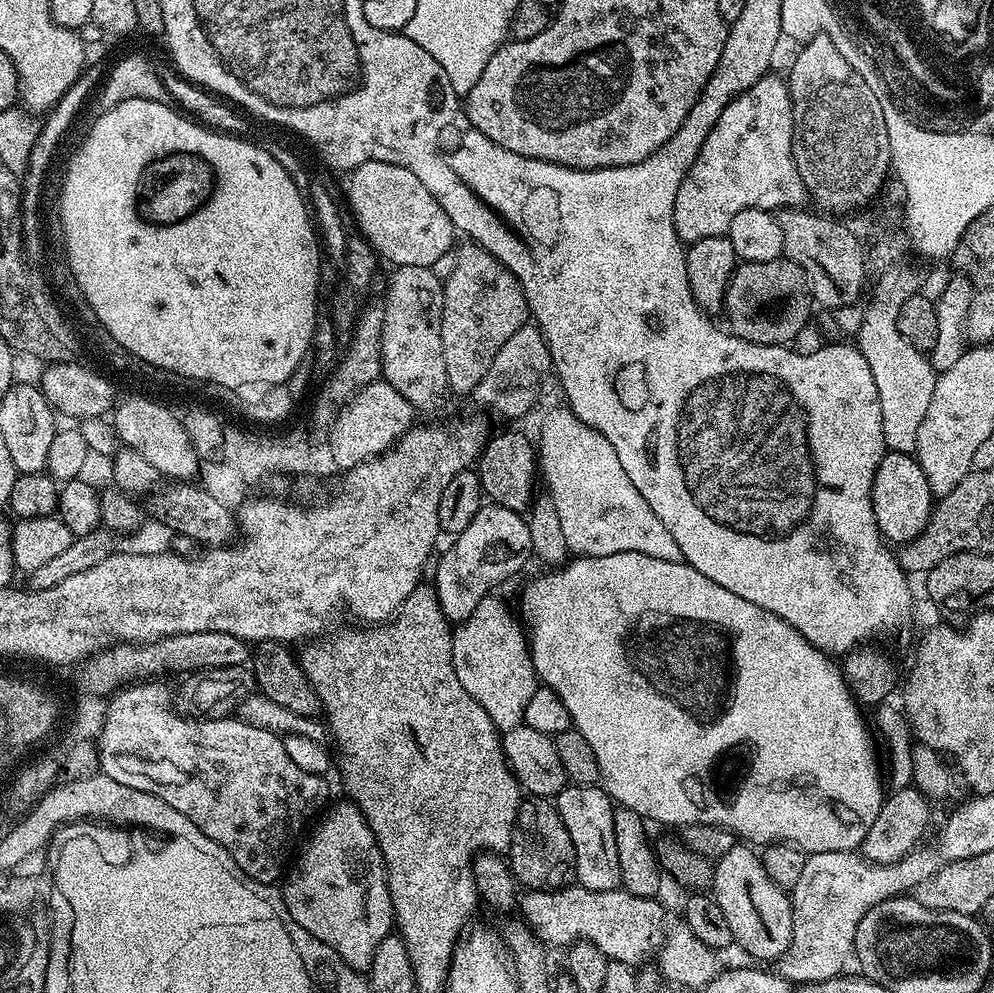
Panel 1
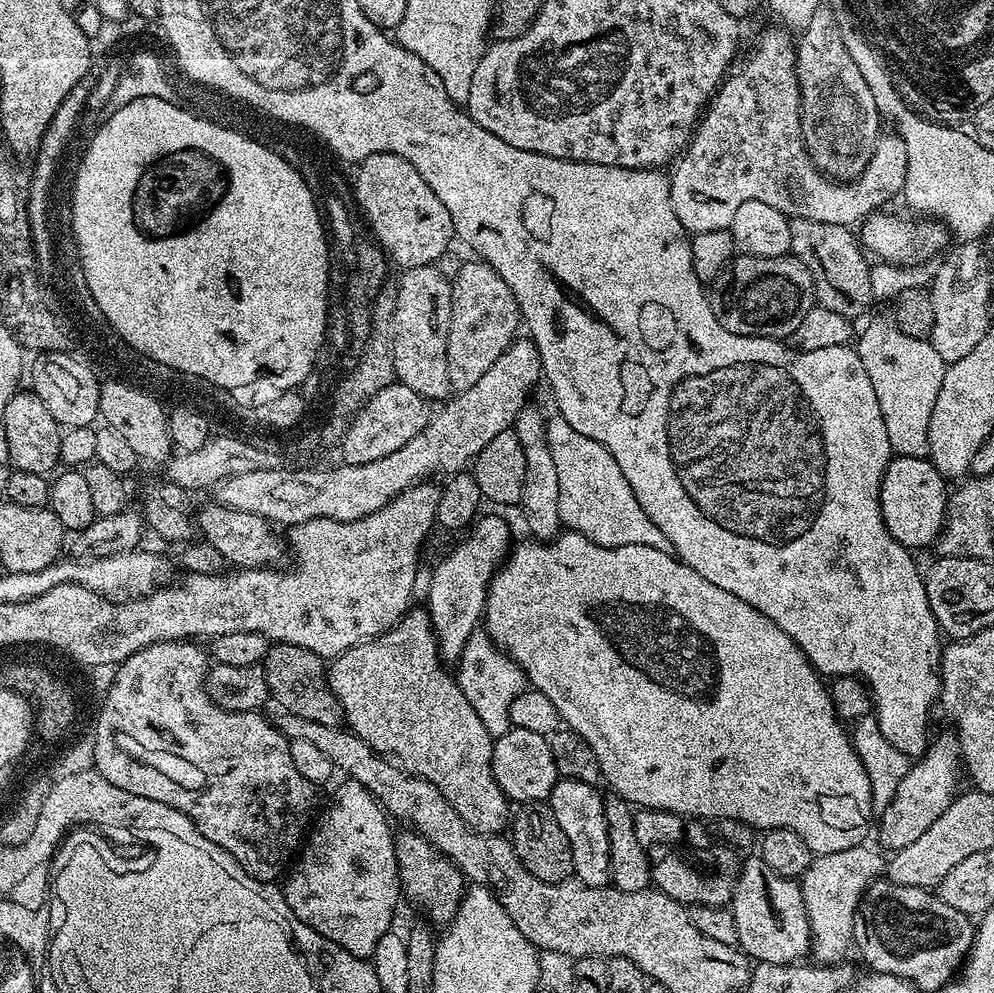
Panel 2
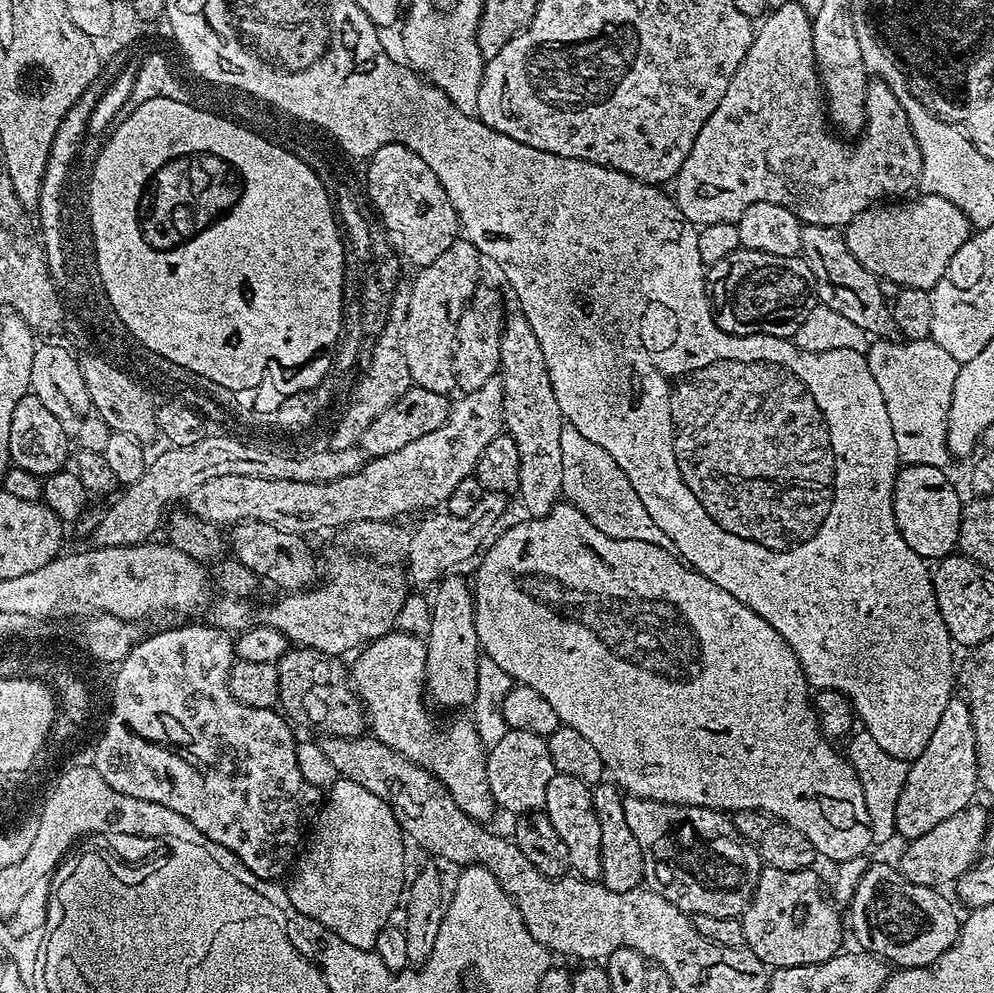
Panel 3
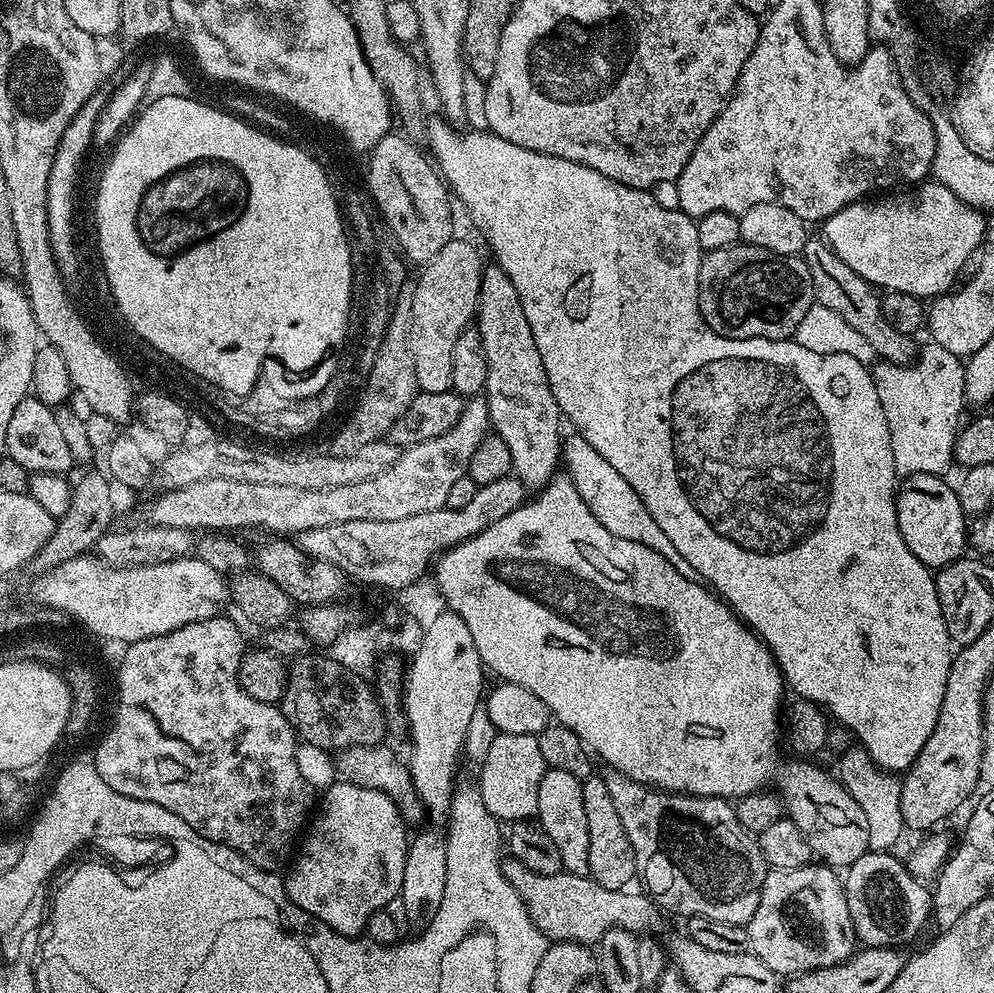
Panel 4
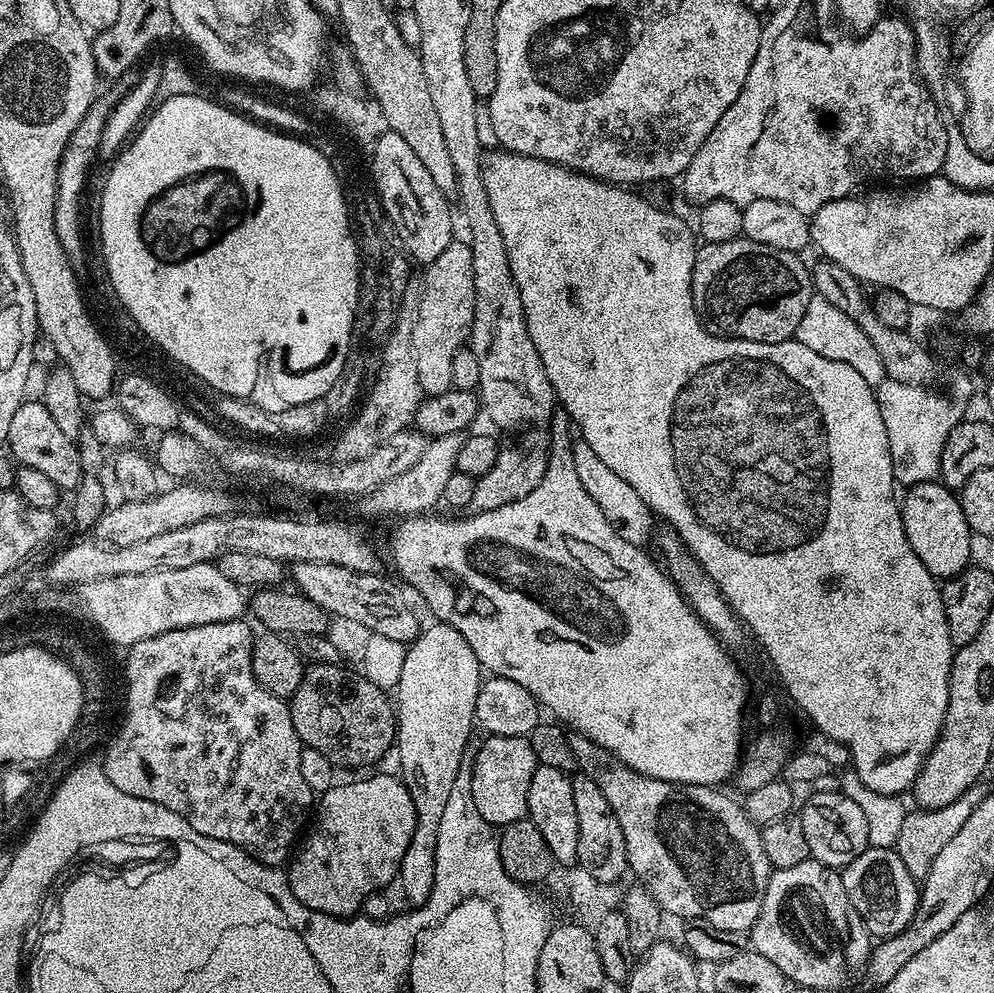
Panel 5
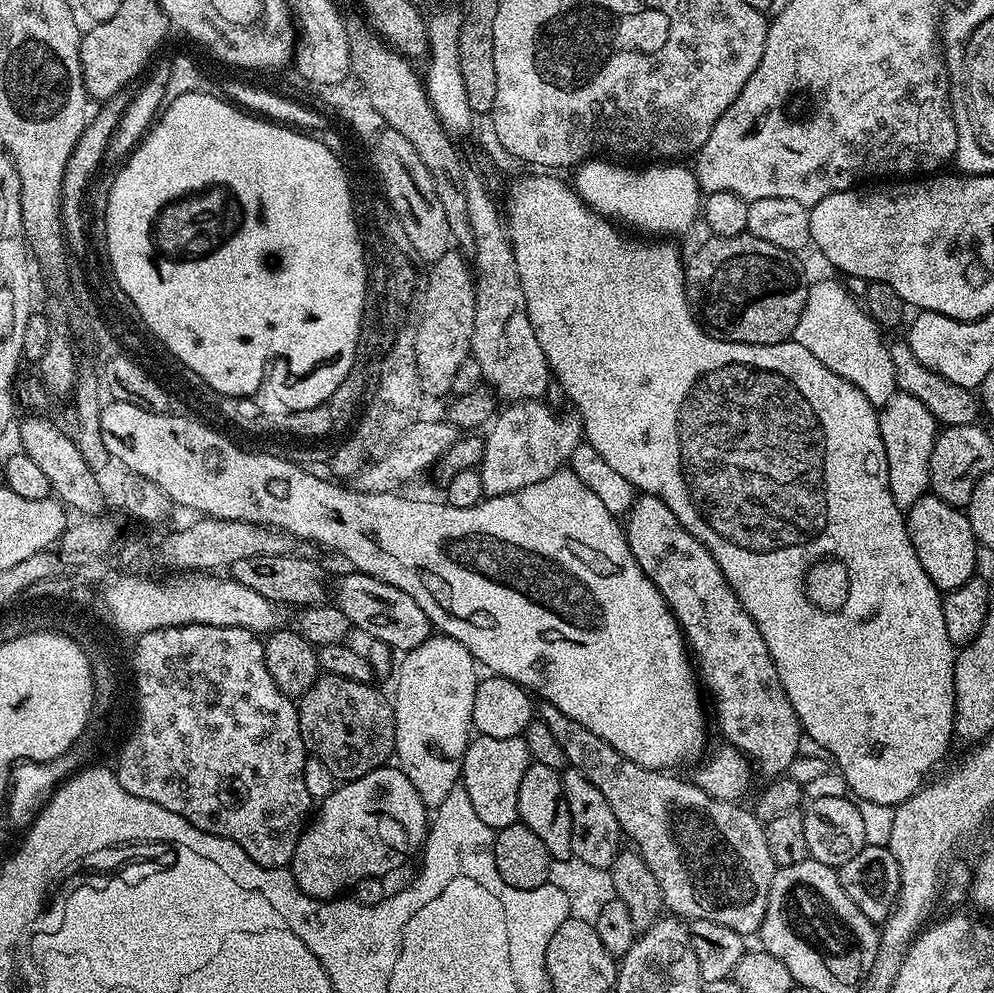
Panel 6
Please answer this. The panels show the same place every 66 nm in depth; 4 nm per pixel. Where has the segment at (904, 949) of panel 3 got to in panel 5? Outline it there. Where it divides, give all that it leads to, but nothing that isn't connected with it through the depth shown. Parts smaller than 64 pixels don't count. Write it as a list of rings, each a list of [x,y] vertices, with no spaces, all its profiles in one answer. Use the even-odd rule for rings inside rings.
[[[868,847],[842,869],[842,875],[848,901],[858,910],[858,918],[862,918],[869,936],[887,938],[906,930],[920,905],[920,888],[917,877],[906,870],[906,862],[902,862],[895,847]]]

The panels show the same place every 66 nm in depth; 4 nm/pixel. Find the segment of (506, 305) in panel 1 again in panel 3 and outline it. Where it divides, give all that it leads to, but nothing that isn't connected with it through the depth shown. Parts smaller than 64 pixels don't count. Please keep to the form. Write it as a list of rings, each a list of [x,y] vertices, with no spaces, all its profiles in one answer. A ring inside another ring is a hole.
[[[479,288],[471,293],[468,304],[465,305],[456,323],[456,345],[452,347],[452,361],[454,382],[461,393],[473,392],[486,386],[486,382],[493,379],[500,371],[500,335],[504,329],[506,308],[500,305],[500,296],[494,289]]]

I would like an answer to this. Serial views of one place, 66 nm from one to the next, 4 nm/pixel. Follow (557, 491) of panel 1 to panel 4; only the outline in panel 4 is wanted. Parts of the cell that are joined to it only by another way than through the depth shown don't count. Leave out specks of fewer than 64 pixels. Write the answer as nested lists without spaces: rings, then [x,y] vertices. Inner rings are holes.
[[[579,434],[571,435],[565,435],[562,440],[562,464],[566,475],[582,496],[582,502],[590,508],[590,514],[594,514],[594,518],[598,518],[598,522],[602,522],[610,534],[630,542],[642,542],[642,546],[650,546],[650,550],[662,554],[666,559],[679,561],[680,555],[678,550],[674,550],[674,542],[670,542],[670,538],[662,534],[662,526],[650,518],[650,510],[646,510],[634,486],[630,486],[630,482],[626,482],[626,478],[622,478],[622,474],[618,474],[618,470],[614,470],[614,466],[610,466],[610,462],[606,462],[606,458],[602,458],[602,454],[598,454],[598,450],[586,442],[586,438]]]

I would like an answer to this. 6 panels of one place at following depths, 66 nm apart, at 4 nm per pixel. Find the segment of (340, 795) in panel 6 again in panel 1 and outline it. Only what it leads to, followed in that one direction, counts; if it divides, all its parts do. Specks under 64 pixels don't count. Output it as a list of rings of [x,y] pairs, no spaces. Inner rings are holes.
[[[347,798],[341,800],[341,804],[333,803],[319,817],[318,823],[311,829],[312,837],[311,832],[307,837],[308,845],[307,840],[303,845],[304,853],[303,848],[299,853],[300,865],[297,866],[296,872],[287,873],[283,881],[283,884],[285,883],[283,911],[286,916],[294,918],[294,922],[298,922],[302,930],[310,930],[310,934],[314,934],[318,942],[326,942],[326,946],[330,946],[330,950],[334,950],[334,954],[338,954],[342,962],[357,970],[368,970],[375,956],[375,950],[394,928],[388,875],[384,869],[382,850],[378,846],[374,830],[366,822],[357,804]]]

